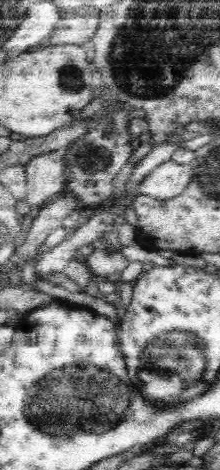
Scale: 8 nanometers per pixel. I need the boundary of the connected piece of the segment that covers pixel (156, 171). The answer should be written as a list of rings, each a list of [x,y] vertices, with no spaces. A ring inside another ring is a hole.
[[[166,160],[158,164],[140,183],[138,190],[142,194],[165,200],[180,195],[188,187],[194,170],[191,164]]]

